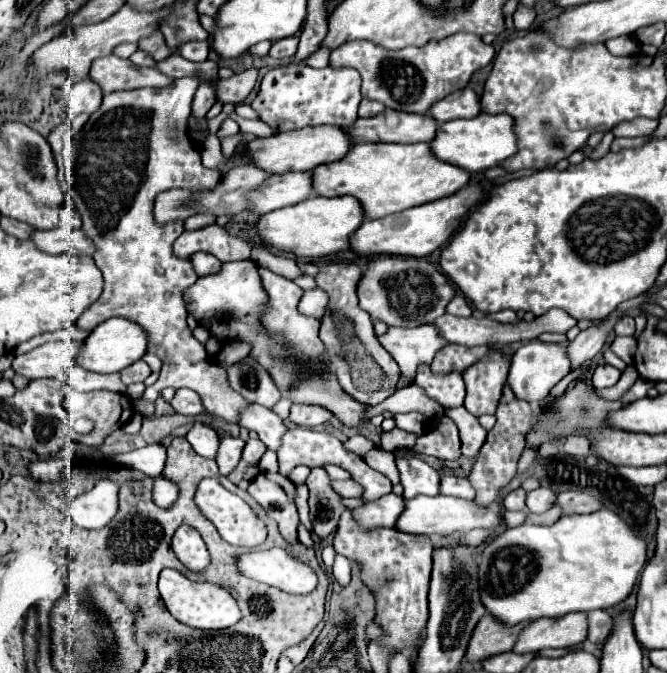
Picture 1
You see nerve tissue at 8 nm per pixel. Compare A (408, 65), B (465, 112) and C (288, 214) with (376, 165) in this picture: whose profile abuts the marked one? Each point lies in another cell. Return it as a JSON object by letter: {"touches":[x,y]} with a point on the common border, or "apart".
{"A":"apart","B":"apart","C":{"touches":[343,195]}}

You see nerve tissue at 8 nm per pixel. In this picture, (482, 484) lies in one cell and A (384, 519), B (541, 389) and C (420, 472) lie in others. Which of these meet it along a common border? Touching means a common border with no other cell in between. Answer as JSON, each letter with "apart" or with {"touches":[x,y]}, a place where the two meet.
{"A":"apart","B":{"touches":[518,396]},"C":"apart"}

